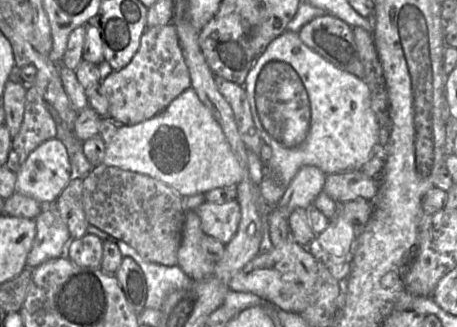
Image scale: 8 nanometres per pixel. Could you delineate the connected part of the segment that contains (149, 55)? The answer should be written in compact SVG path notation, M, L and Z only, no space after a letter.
M171 21L147 28L130 63L113 71L100 84L109 101L109 116L118 125L135 125L166 109L176 97L191 87L174 23Z

